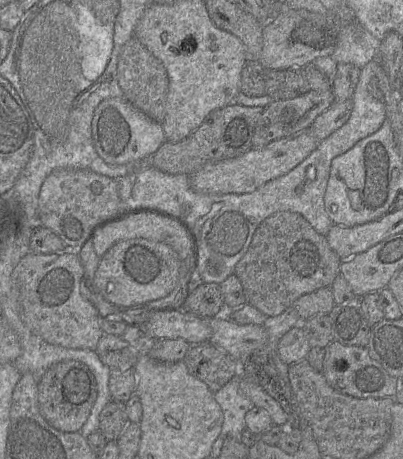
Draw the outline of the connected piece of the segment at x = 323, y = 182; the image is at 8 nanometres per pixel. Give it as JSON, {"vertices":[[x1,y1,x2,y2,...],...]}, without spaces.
{"vertices":[[377,55,376,57,374,57,371,61,369,61,366,65,364,65,361,68,358,83,357,83,356,88,354,90,354,93,351,97,353,107,352,107,350,117,347,120,347,122,345,124,343,124,339,129,334,131,332,134,330,134,328,137,326,137,325,139,320,141,317,148,308,157,306,157,300,164,298,164,296,167,294,167,291,171,289,171,285,175,282,175,276,179,273,179,273,180,265,183,263,186,261,186,260,188,256,189,255,191,253,191,251,193,245,193,245,194,206,194,206,193,197,192,197,191,192,189,192,187,190,185,190,181,189,181,189,175,185,175,185,174,172,175,172,174,164,173,164,172,162,172,154,167,149,167,149,168,147,168,147,169,145,169,142,172,137,174,135,183,133,185,131,196,128,200,125,201,126,206,128,208,133,208,135,213,140,213,140,212,153,213,153,214,164,216,164,217,175,218,175,219,179,220,181,223,183,223,188,231,190,238,192,239,192,241,194,243,195,251,196,251,197,257,198,257,197,269,198,269,199,274,201,276,201,279,204,283,221,284,227,277,232,275,234,273,236,264,240,261,240,259,247,252,248,247,250,245,250,242,252,240,253,234,254,234,255,230,257,229,257,227,259,226,259,224,263,220,265,220,267,217,271,216,272,214,274,214,276,212,290,211,290,212,298,213,309,222,309,224,313,227,313,229,318,234,326,236,326,234,328,233,328,231,330,230,330,228,334,224,332,222,332,220,329,218,329,216,327,215,326,210,325,210,325,204,324,204,324,194,325,194,327,183,328,183,329,176,330,176,330,167,331,167,332,160,335,157,337,157,337,156,345,153,349,149,351,149,361,139,375,133,383,125,383,123,386,120,386,108,385,108,385,104,383,103,383,94,381,93,381,91,378,87,378,82,377,82,377,78,376,78,376,69,379,66,382,66,382,63,379,59,379,56]]}

